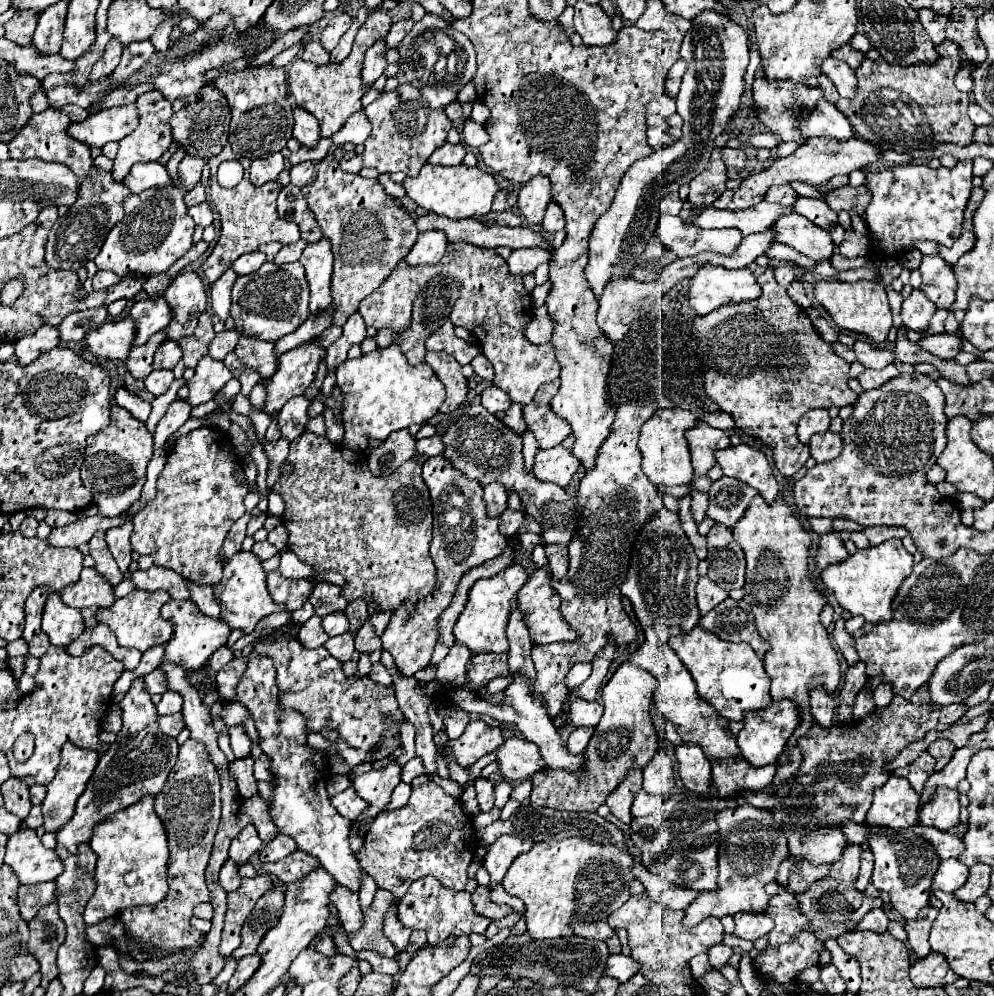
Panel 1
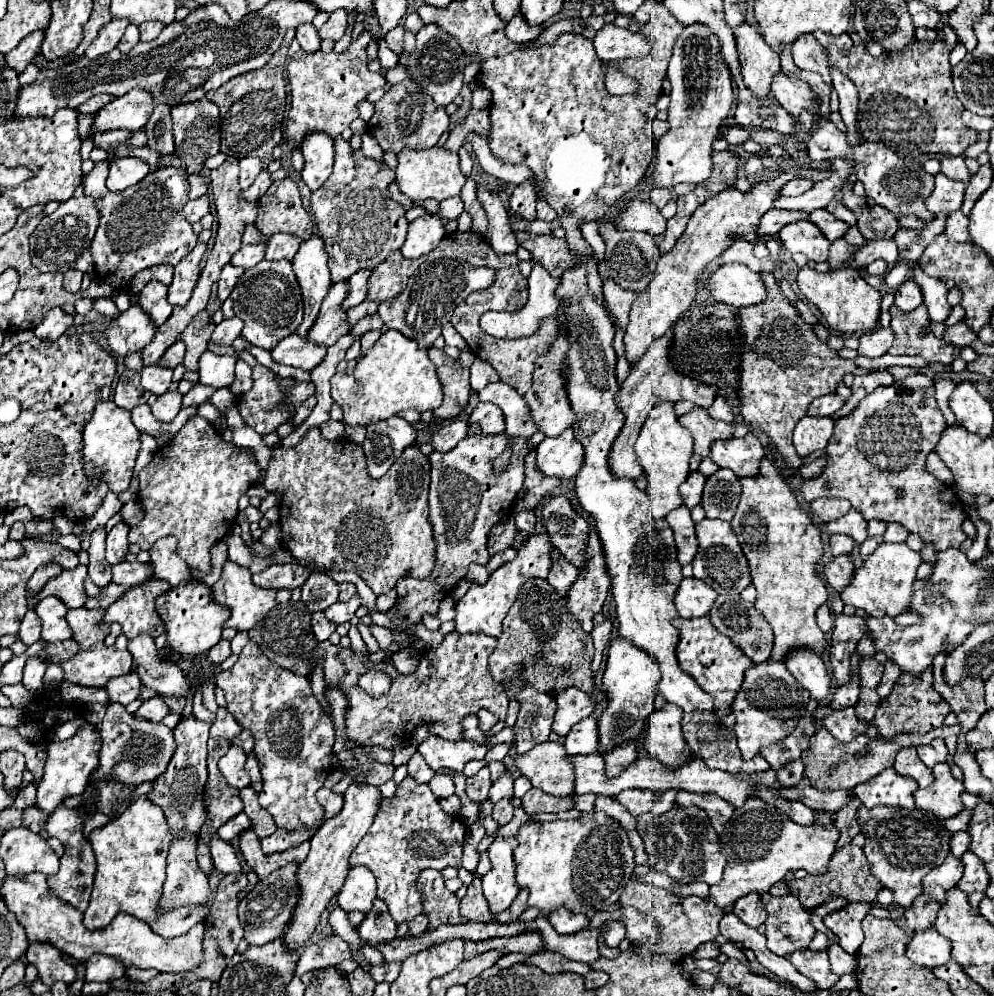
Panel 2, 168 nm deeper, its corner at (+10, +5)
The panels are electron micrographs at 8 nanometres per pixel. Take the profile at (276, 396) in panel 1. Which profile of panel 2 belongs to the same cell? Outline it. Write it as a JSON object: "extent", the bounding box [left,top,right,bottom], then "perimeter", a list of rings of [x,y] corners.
{"extent":[308,281,352,347],"perimeter":[[[340,281],[340,283],[332,283],[330,291],[322,303],[320,315],[314,323],[314,327],[310,329],[308,339],[330,347],[336,343],[336,339],[340,335],[346,335],[352,331],[352,325],[346,321],[346,309],[342,309],[342,301],[348,297],[348,281]]]}

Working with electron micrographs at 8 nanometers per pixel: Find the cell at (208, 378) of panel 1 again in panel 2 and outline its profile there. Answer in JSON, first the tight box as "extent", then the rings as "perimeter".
{"extent":[200,351,236,389],"perimeter":[[[206,351],[200,357],[200,383],[212,385],[216,389],[228,387],[234,381],[234,365],[236,365],[234,355],[216,355],[212,351]]]}

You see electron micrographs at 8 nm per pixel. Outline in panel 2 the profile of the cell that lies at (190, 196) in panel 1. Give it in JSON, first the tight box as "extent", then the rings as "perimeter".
{"extent":[188,175,208,199],"perimeter":[[[190,175],[188,181],[190,181],[190,199],[202,197],[208,191],[208,185],[206,185],[202,175]]]}

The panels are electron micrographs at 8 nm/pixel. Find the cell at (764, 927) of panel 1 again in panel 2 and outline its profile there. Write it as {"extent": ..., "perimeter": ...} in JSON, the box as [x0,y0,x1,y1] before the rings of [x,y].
{"extent":[734,892,766,929],"perimeter":[[[755,892],[738,899],[734,905],[734,915],[744,921],[748,927],[758,929],[766,921],[766,909],[761,902],[761,896]]]}

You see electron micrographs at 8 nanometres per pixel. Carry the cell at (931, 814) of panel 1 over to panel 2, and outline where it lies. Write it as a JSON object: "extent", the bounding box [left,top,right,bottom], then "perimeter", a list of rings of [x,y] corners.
{"extent":[916,763,964,819],"perimeter":[[[938,763],[934,767],[934,777],[936,781],[930,787],[916,791],[916,807],[922,811],[932,811],[940,819],[958,815],[964,809],[960,801],[964,783],[952,775],[952,767],[948,763]]]}

